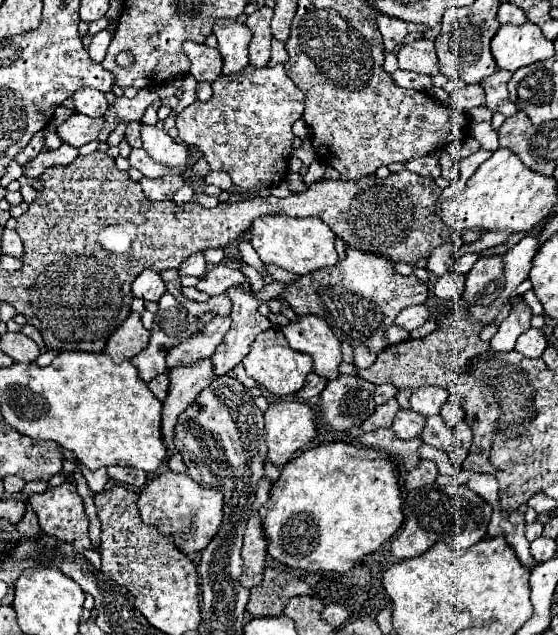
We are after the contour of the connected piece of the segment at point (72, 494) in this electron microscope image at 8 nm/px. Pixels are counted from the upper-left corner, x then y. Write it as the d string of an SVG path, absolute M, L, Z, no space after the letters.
M74 482L48 488L44 494L32 494L28 502L38 516L40 528L48 536L56 536L64 542L76 542L78 552L92 548L86 512Z

